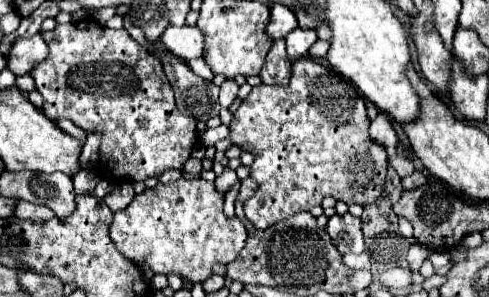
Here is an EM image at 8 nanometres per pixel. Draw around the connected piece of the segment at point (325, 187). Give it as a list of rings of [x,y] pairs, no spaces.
[[[301,57],[293,61],[293,75],[289,85],[257,85],[251,89],[247,99],[233,115],[231,141],[243,151],[251,151],[255,161],[251,165],[251,177],[259,183],[255,195],[245,201],[245,215],[257,229],[267,229],[273,223],[295,215],[297,211],[309,211],[321,205],[325,195],[345,201],[347,205],[373,203],[381,191],[387,173],[387,153],[385,147],[369,137],[369,117],[365,111],[365,101],[357,87],[343,79],[333,69]]]

